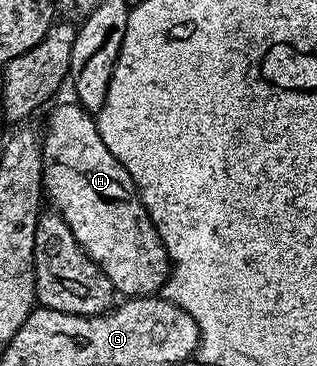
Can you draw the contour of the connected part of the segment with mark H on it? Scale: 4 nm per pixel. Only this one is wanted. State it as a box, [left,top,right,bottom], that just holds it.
[42,103,172,298]

